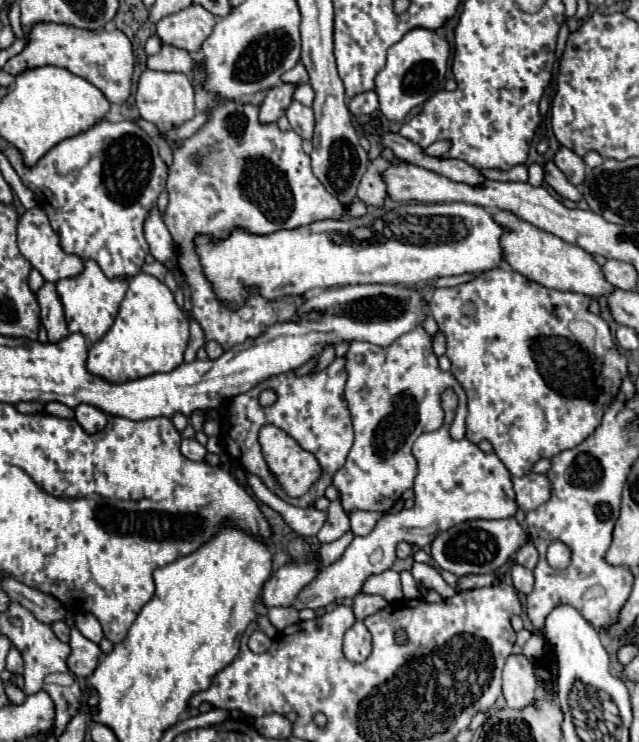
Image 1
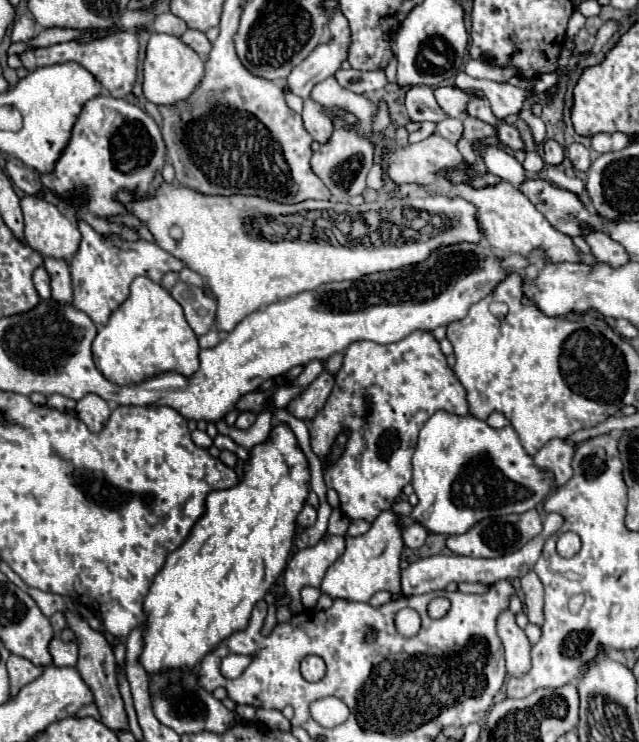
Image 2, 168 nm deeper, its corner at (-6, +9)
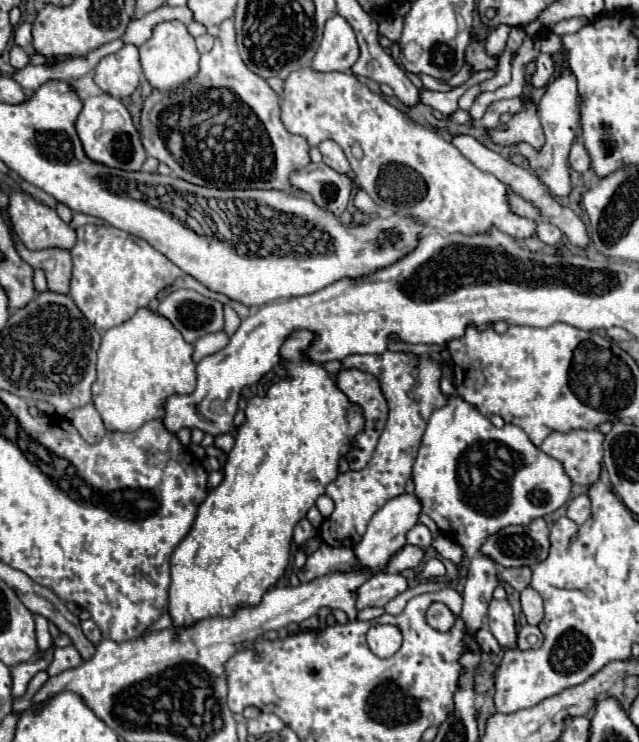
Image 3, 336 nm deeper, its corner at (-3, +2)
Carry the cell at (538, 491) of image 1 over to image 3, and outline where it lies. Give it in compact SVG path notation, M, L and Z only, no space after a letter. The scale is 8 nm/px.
M577 429L567 435L551 433L543 441L541 451L563 465L571 483L591 485L599 477L603 439L605 435L601 431Z

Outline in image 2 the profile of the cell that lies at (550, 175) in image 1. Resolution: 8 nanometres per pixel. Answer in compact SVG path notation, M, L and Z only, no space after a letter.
M544 140L544 162L546 164L560 164L564 158L564 150L556 140Z

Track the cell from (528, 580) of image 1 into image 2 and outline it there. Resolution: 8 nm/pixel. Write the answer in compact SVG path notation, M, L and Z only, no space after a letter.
M532 570L526 576L522 576L522 590L526 596L528 620L532 624L542 626L542 622L544 622L544 586Z

